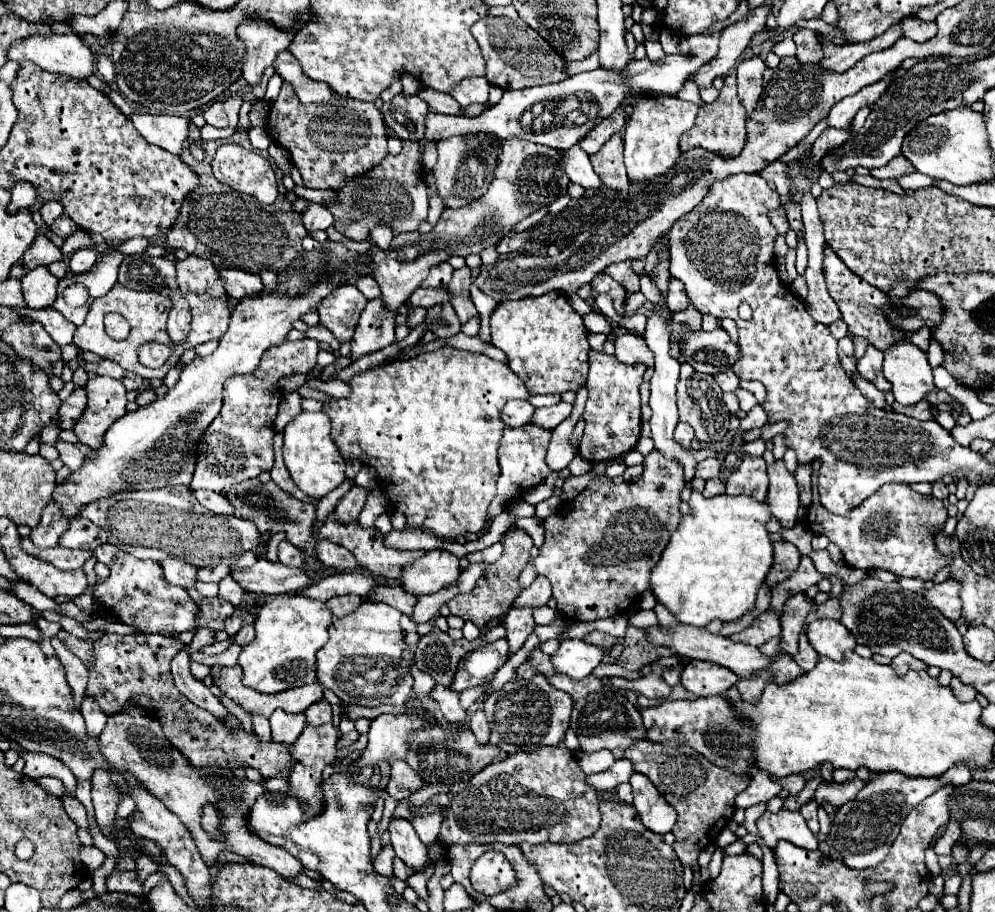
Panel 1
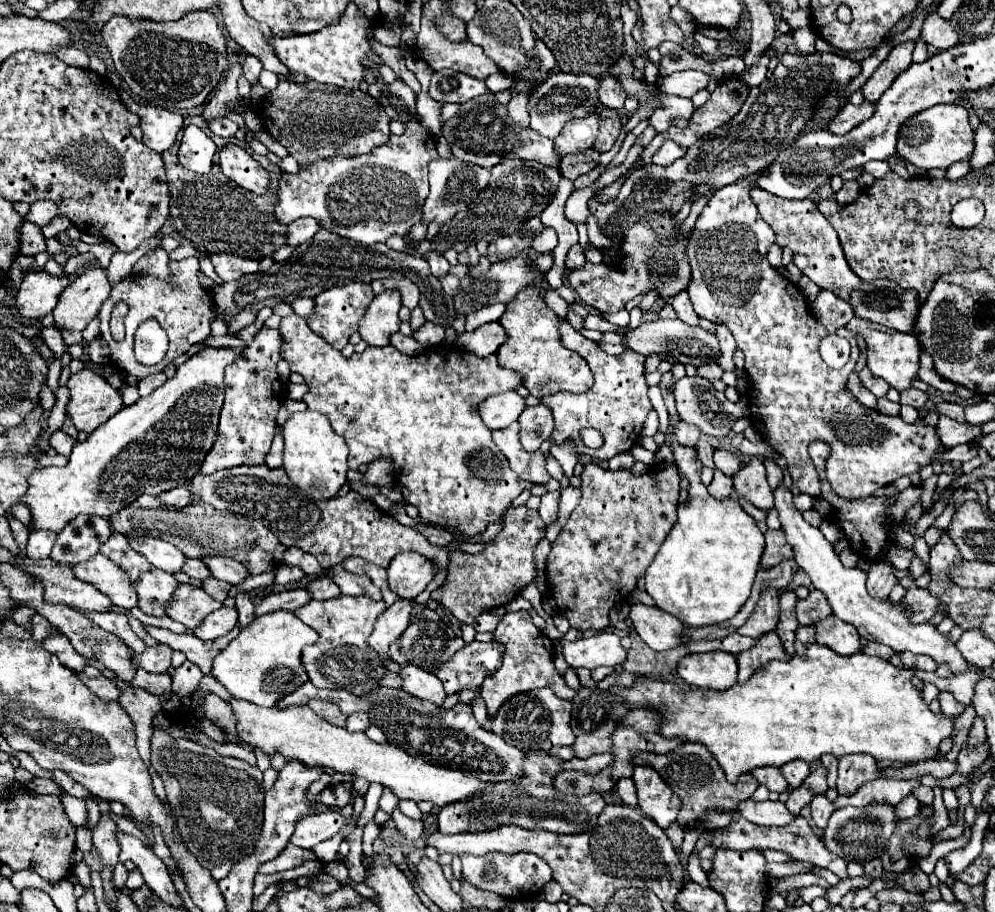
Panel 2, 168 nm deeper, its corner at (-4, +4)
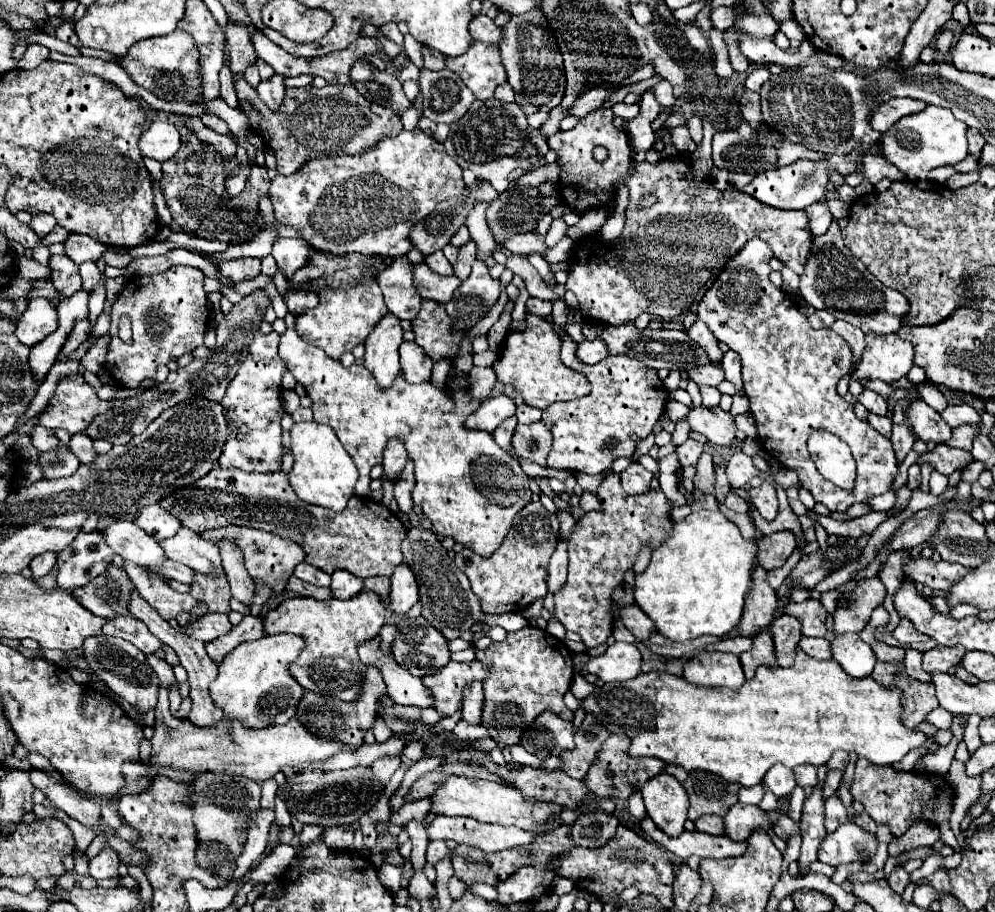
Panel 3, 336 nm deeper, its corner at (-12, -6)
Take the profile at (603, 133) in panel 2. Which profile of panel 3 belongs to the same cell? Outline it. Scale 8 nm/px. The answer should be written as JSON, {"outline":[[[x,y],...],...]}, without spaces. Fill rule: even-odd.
{"outline":[[[597,109],[589,115],[581,117],[579,123],[569,131],[559,131],[551,137],[547,137],[547,145],[557,153],[557,165],[561,167],[559,177],[559,193],[567,207],[571,207],[573,213],[583,215],[589,209],[603,207],[609,215],[615,211],[615,191],[625,185],[629,189],[629,207],[625,211],[625,229],[617,237],[613,245],[601,245],[599,239],[583,239],[577,243],[577,249],[573,251],[573,267],[569,271],[569,279],[565,283],[565,289],[573,291],[579,301],[579,313],[587,321],[601,321],[605,325],[625,325],[633,323],[641,313],[649,313],[657,319],[671,321],[681,313],[691,311],[701,297],[709,291],[709,285],[715,283],[719,273],[725,269],[725,263],[733,253],[741,251],[745,241],[759,237],[763,239],[771,251],[773,257],[779,259],[785,267],[793,269],[797,275],[803,273],[805,261],[811,251],[811,233],[809,233],[809,219],[805,211],[781,211],[773,209],[769,205],[759,203],[757,199],[727,187],[725,191],[715,189],[709,183],[709,177],[703,179],[699,187],[695,187],[695,175],[691,169],[691,157],[667,157],[659,159],[657,163],[635,163],[631,159],[631,145],[627,131],[615,129],[613,123],[613,111],[611,109]],[[597,145],[605,145],[609,151],[607,161],[597,163],[593,159],[593,149]],[[653,191],[657,195],[657,203],[647,209],[637,209],[639,199]],[[637,243],[641,243],[641,253],[637,251]]]}

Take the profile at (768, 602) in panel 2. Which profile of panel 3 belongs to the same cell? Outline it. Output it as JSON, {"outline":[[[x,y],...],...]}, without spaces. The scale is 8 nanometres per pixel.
{"outline":[[[761,565],[753,567],[751,589],[745,597],[745,609],[739,621],[739,631],[745,637],[753,637],[759,631],[769,629],[773,621],[773,613],[779,607],[777,593],[767,583],[767,571]]]}

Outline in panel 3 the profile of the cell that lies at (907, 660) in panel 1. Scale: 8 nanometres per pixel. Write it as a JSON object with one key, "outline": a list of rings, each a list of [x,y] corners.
{"outline":[[[937,645],[935,649],[923,653],[923,669],[927,673],[933,671],[947,671],[949,667],[955,667],[961,663],[961,657],[967,653],[967,649],[961,649],[961,645],[955,647],[945,647]]]}

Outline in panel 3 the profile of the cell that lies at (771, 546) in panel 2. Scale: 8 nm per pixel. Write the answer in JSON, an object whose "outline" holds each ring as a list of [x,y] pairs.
{"outline":[[[779,531],[769,537],[757,539],[757,561],[763,569],[781,567],[795,551],[795,535],[791,531]]]}

